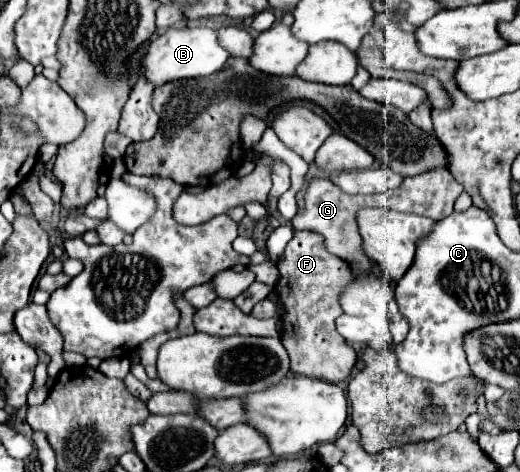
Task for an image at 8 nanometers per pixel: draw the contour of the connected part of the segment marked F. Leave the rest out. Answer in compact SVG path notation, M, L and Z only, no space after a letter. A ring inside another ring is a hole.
M310 230L294 232L284 256L286 260L278 264L280 280L274 290L286 306L286 314L282 318L282 344L292 360L292 372L326 382L342 382L350 376L356 362L354 348L342 336L338 336L334 328L336 318L342 314L338 294L340 288L348 284L348 264L332 256L324 248L322 236Z

